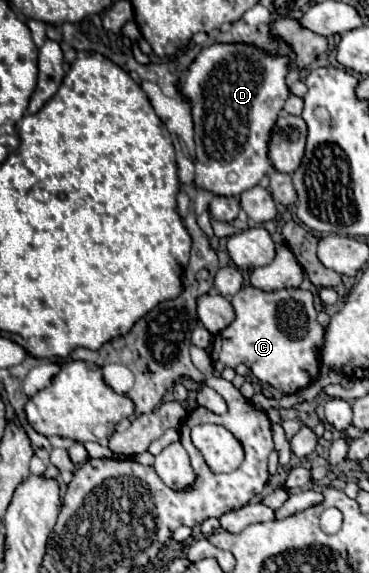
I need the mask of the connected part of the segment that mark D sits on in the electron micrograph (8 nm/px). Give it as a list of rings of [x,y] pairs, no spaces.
[[[210,45],[200,51],[194,63],[188,69],[186,81],[180,85],[184,97],[192,101],[192,117],[194,117],[194,141],[196,141],[196,157],[194,157],[194,185],[208,193],[220,197],[238,197],[242,191],[252,189],[270,169],[268,161],[268,139],[270,131],[276,123],[284,101],[290,91],[286,87],[286,57],[272,57],[252,45]]]

